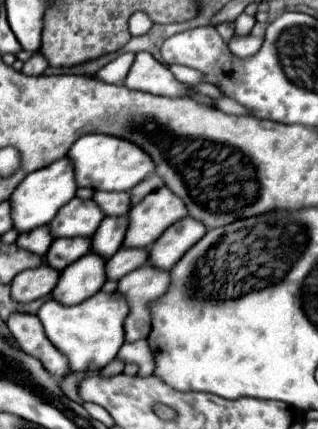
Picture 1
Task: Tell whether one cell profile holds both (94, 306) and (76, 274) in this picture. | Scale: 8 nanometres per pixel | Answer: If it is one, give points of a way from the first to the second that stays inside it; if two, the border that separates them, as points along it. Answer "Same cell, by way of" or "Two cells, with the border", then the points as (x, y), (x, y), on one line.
Two cells, with the border (52, 299), (64, 306), (76, 305), (101, 291)

